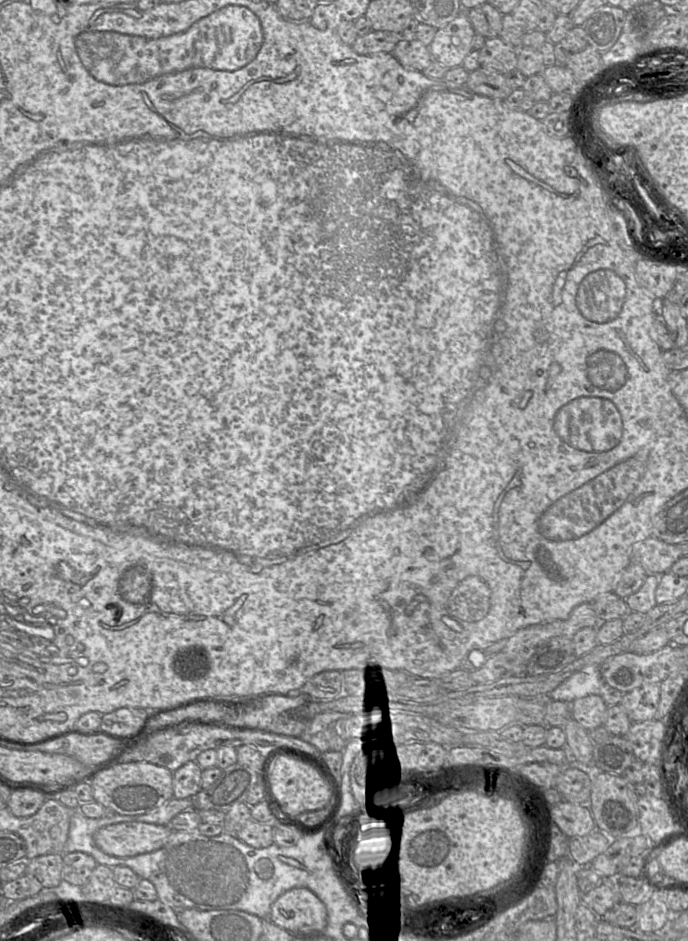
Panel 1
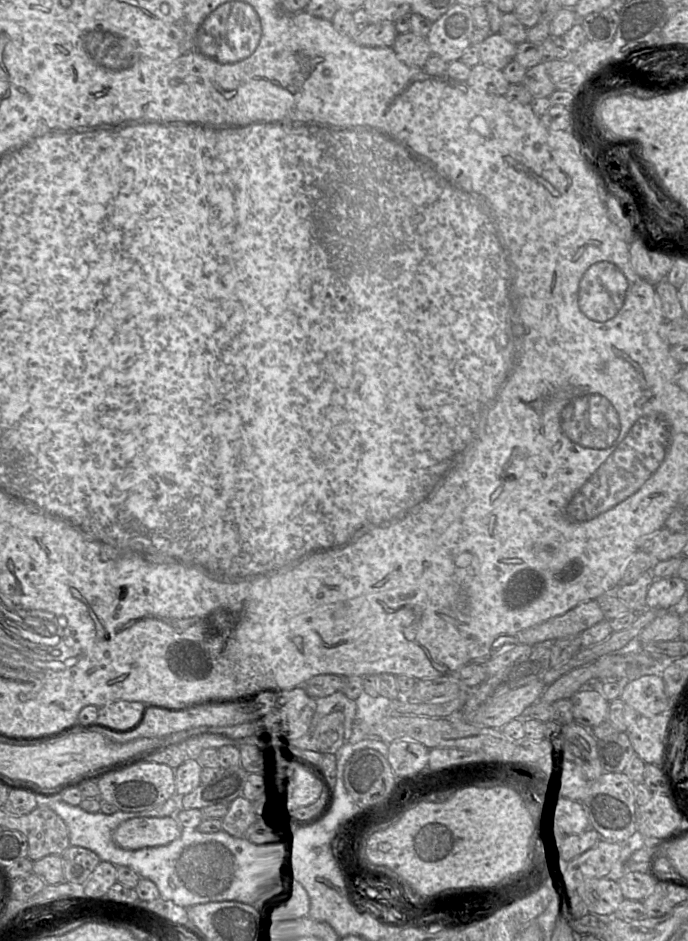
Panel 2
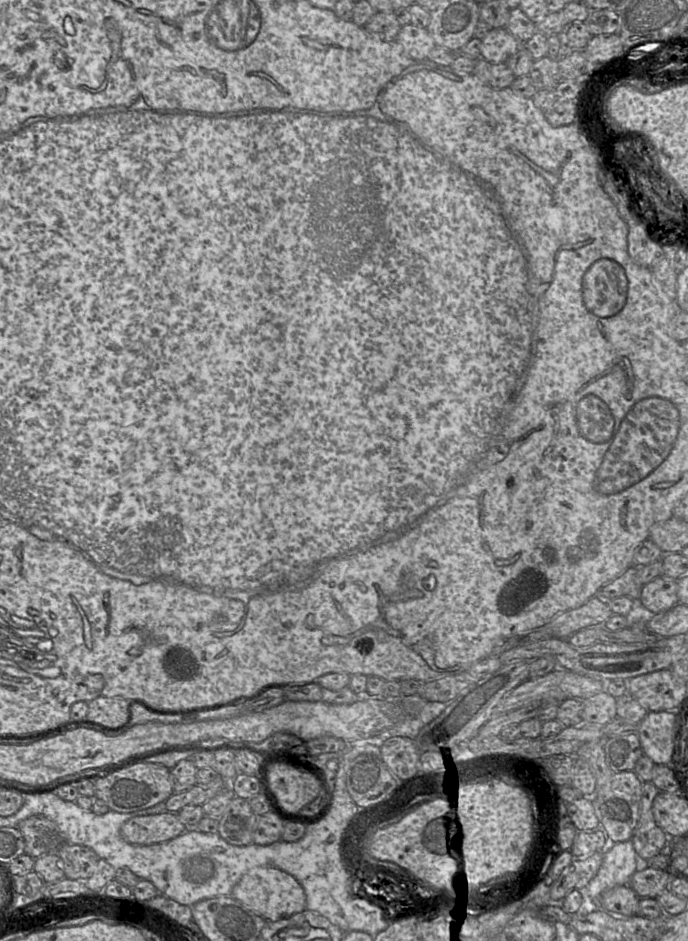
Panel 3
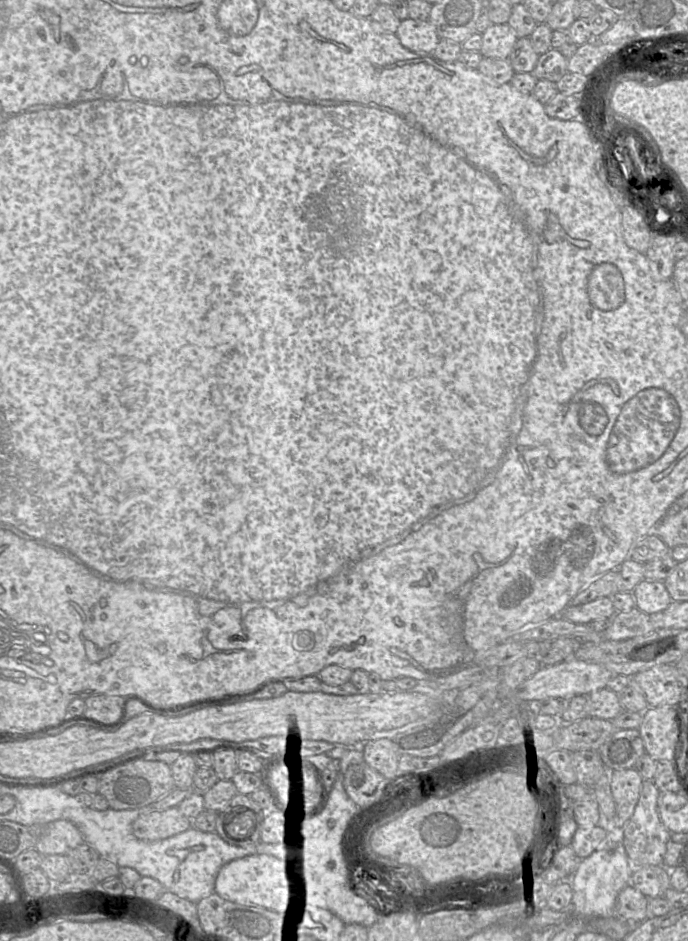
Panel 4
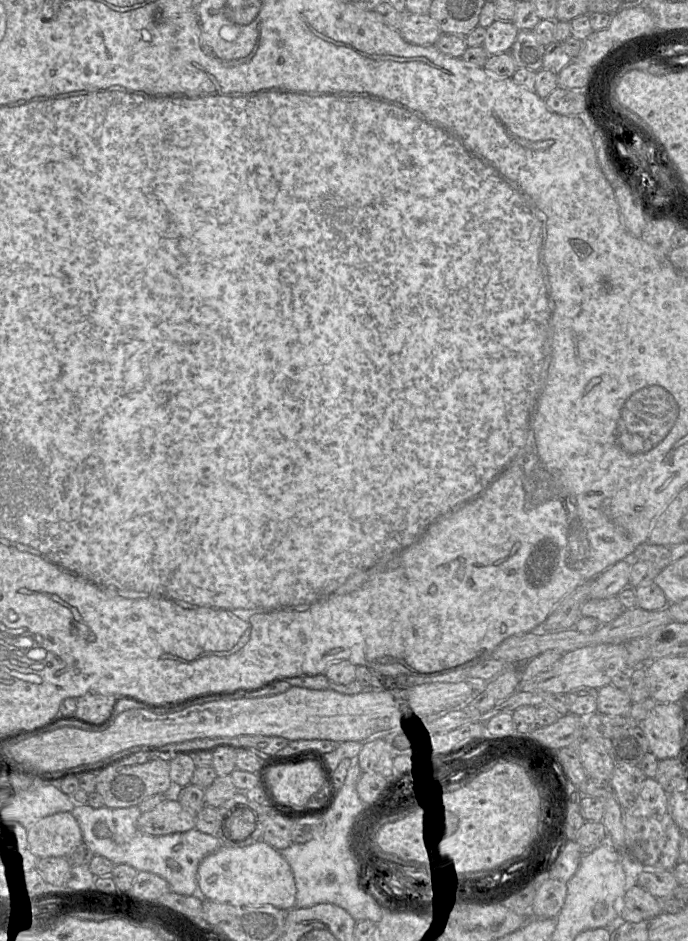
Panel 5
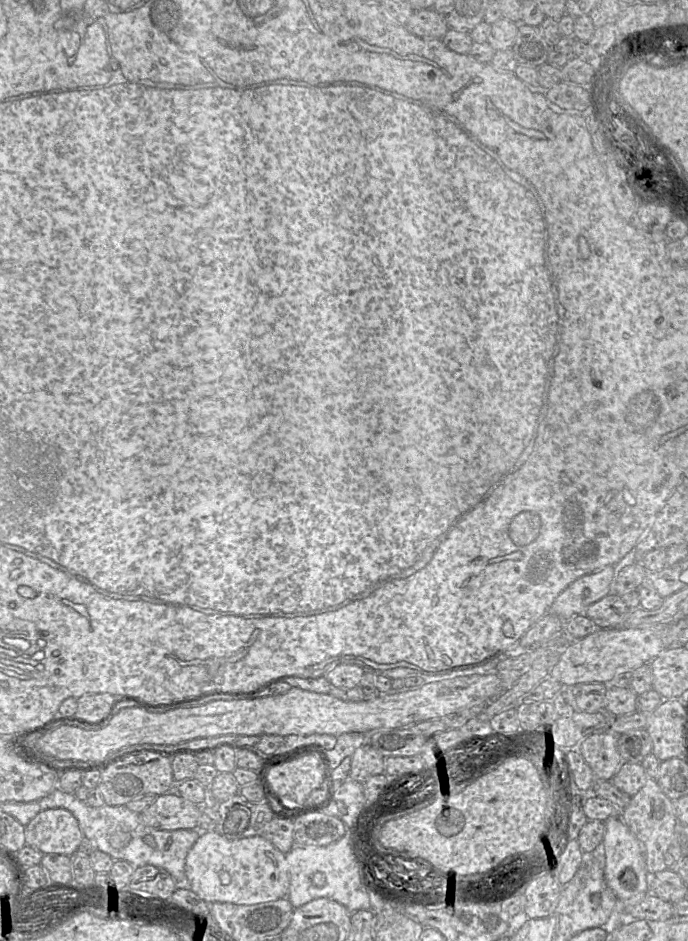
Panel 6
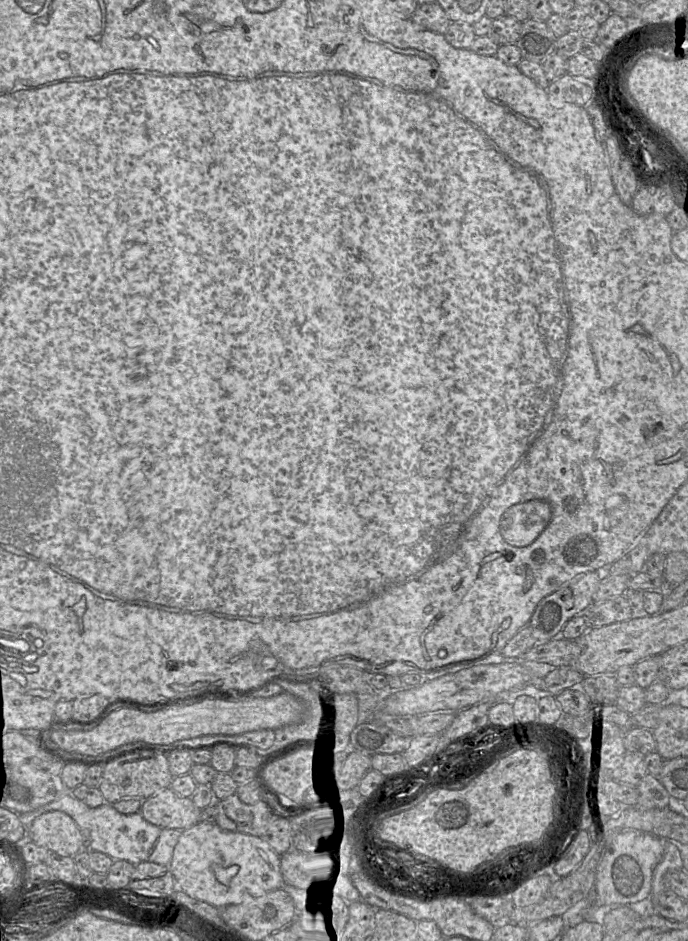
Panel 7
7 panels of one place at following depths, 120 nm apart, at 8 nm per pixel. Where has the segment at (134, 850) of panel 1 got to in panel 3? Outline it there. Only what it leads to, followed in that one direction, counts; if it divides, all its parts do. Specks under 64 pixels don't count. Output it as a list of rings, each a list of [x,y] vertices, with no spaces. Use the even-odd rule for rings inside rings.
[[[176,813],[135,816],[121,827],[121,837],[132,845],[153,845],[171,840],[186,830]]]

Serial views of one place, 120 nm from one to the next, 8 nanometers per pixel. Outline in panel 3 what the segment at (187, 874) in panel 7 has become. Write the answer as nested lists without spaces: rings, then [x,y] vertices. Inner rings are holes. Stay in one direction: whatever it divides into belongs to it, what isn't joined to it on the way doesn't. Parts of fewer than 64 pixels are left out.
[[[257,867],[248,871],[232,889],[231,895],[266,921],[288,918],[306,910],[306,896],[299,882],[275,867]]]

